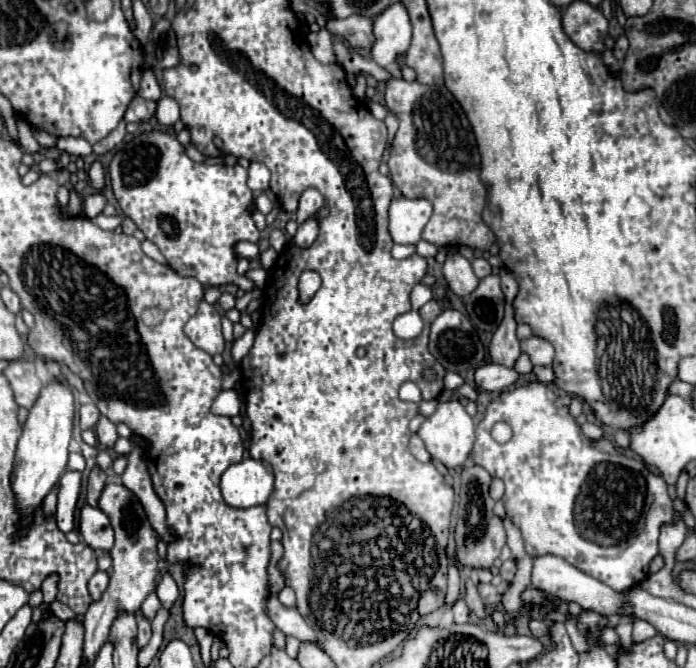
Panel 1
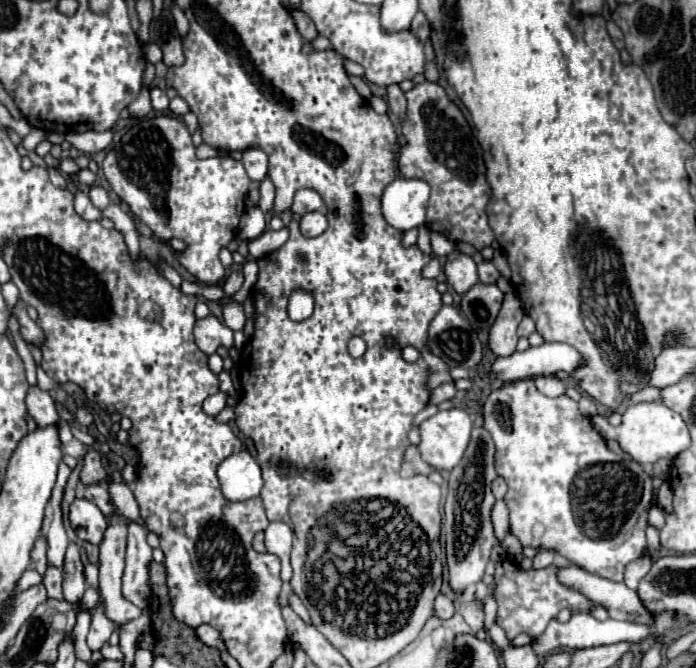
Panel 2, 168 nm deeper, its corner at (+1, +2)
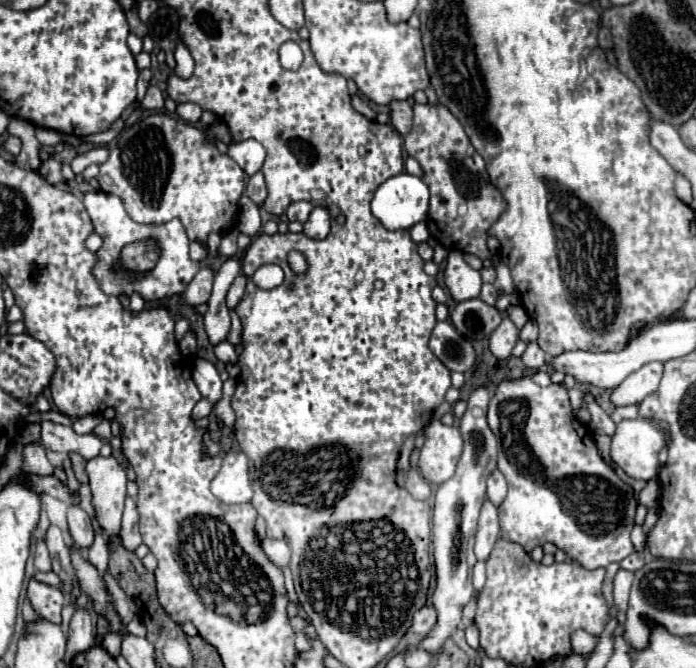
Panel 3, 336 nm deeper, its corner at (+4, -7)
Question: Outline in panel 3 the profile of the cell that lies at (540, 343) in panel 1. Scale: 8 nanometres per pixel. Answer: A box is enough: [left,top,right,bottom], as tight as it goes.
[521,341,547,369]

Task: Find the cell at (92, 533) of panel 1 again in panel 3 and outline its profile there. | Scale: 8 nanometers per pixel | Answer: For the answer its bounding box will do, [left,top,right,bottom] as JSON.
[67,505,93,547]

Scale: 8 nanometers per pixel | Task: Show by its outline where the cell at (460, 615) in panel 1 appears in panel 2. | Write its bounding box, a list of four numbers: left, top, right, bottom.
[436,596,456,620]

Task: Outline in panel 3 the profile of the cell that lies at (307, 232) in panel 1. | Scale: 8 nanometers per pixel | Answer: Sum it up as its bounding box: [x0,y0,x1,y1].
[303,207,331,239]

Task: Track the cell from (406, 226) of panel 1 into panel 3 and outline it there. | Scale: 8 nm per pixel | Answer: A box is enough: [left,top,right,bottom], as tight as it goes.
[371,173,429,231]

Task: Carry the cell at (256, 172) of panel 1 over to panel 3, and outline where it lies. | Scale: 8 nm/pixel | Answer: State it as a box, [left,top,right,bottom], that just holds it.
[229,139,265,175]

